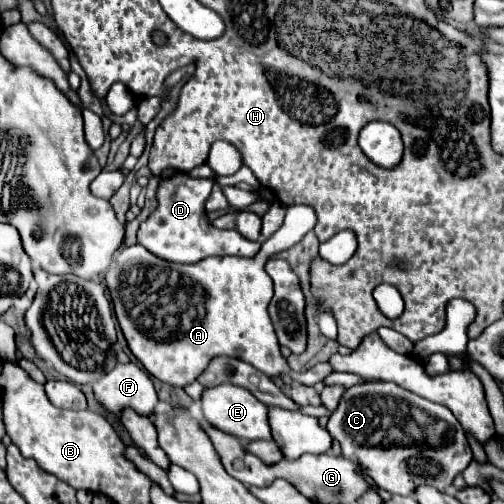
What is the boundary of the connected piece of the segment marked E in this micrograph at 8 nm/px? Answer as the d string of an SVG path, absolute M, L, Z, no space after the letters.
M219 384L215 388L205 388L201 394L201 402L203 402L203 416L211 426L215 426L227 434L233 434L241 440L271 438L269 420L267 420L269 408L263 402L259 402L255 396L251 396L251 392L247 392L245 388L239 388L233 384Z

